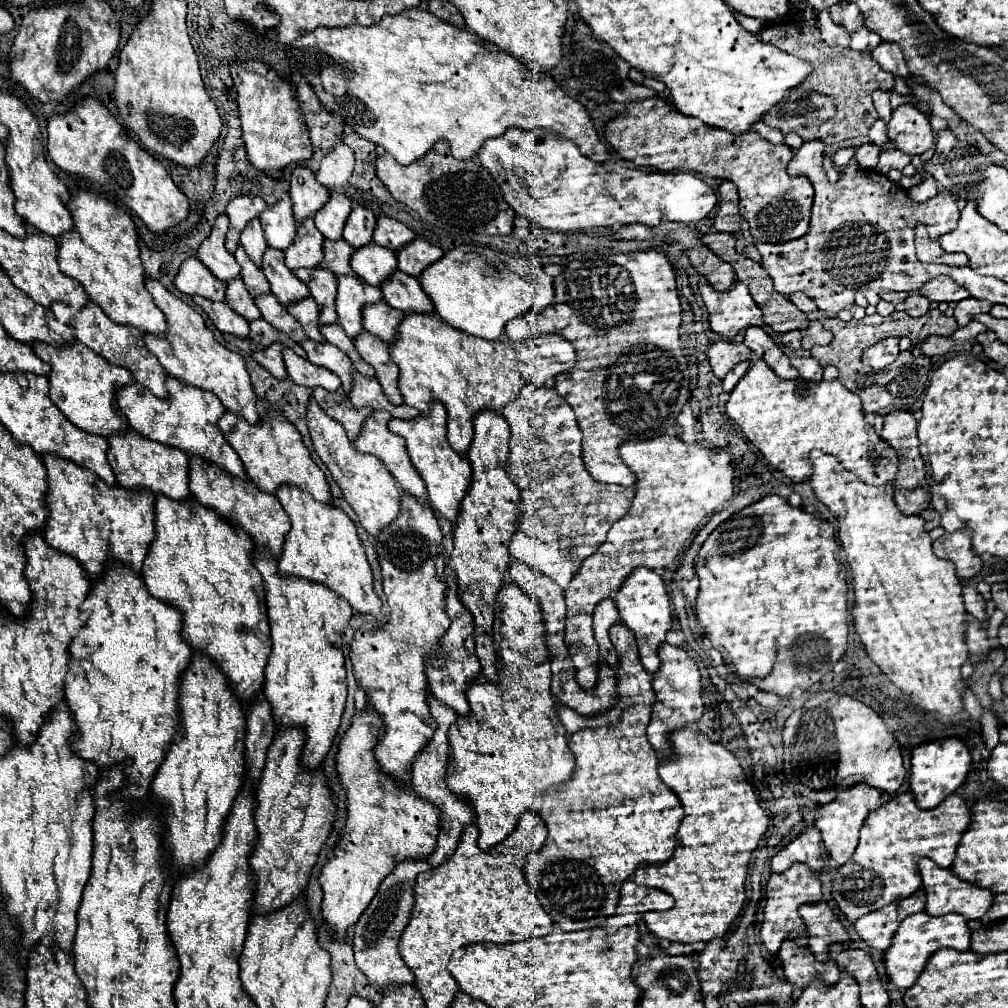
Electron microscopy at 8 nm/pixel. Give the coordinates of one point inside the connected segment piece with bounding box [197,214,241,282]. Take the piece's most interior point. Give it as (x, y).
(212, 252)

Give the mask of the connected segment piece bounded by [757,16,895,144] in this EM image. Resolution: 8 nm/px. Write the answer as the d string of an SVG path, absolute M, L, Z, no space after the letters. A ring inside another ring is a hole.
M793 16L789 20L781 20L775 22L773 26L763 28L757 36L763 36L763 40L767 44L775 44L777 48L781 48L783 52L789 52L793 56L801 56L807 62L813 62L813 74L809 76L809 80L805 82L803 90L813 90L825 96L831 96L833 102L837 104L837 114L831 120L813 120L813 118L805 118L805 116L781 116L777 110L769 112L765 116L765 124L773 126L773 128L781 128L783 134L789 132L797 132L805 142L807 140L821 140L825 144L839 144L843 140L849 138L857 138L857 136L865 136L869 132L869 128L875 124L877 120L877 112L871 100L873 90L883 90L889 92L895 86L895 76L891 72L885 72L871 56L871 52L857 52L851 48L831 48L827 46L821 38L819 38L819 28L817 26L809 26L805 22L801 22L799 18L793 20Z

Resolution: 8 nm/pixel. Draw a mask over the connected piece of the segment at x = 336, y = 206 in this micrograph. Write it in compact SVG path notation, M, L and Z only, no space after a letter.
M331 192L329 202L313 216L317 230L327 238L327 240L337 240L343 234L347 216L351 212L351 202L345 194Z

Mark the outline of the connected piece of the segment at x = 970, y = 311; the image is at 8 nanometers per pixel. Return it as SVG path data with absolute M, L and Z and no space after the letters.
M967 298L963 302L957 302L957 308L955 308L955 320L959 326L967 326L975 314L981 314L981 312L989 312L991 310L991 302L981 302L977 298Z

